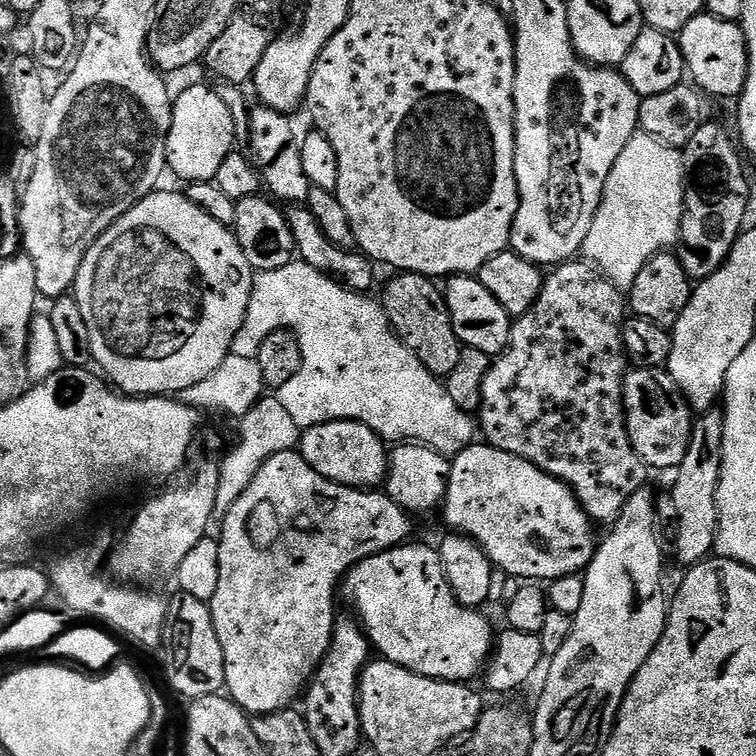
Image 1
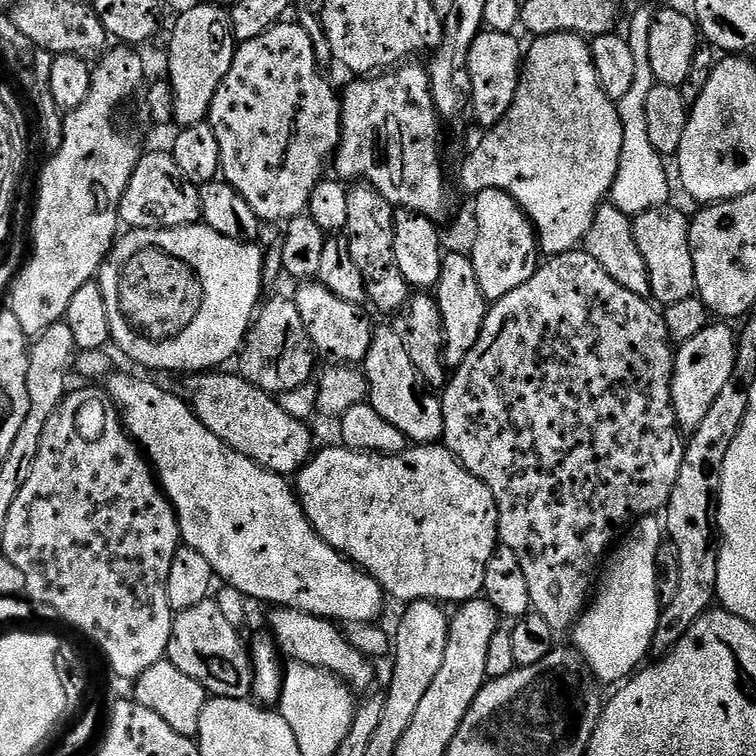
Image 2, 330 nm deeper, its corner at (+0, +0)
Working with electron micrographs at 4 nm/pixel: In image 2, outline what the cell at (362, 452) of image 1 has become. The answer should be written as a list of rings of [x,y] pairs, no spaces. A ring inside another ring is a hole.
[[[209,370],[187,377],[187,399],[197,418],[226,446],[238,450],[258,466],[288,478],[299,473],[312,459],[312,432],[305,421],[291,417],[275,395],[264,392],[239,374],[227,376],[224,370]]]

